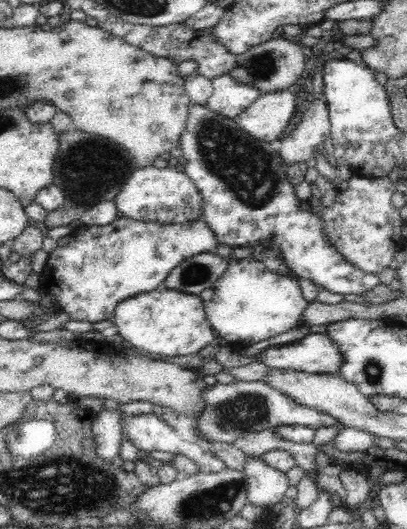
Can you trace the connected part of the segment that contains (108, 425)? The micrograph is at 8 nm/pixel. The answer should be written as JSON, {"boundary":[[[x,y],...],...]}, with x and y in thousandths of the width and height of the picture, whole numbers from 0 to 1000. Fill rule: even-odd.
{"boundary":[[[251,773],[229,794],[226,817],[236,856],[260,871],[275,873],[290,862],[300,828],[300,786],[302,773],[260,775]]]}

